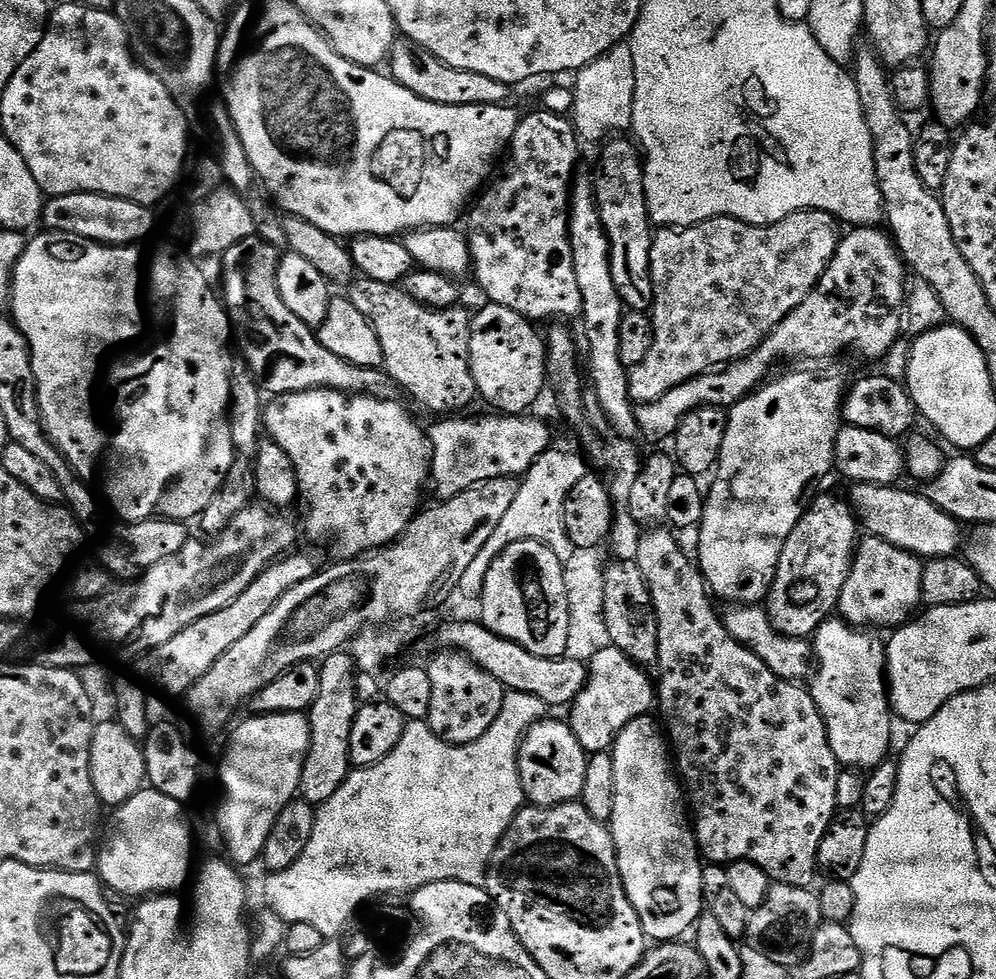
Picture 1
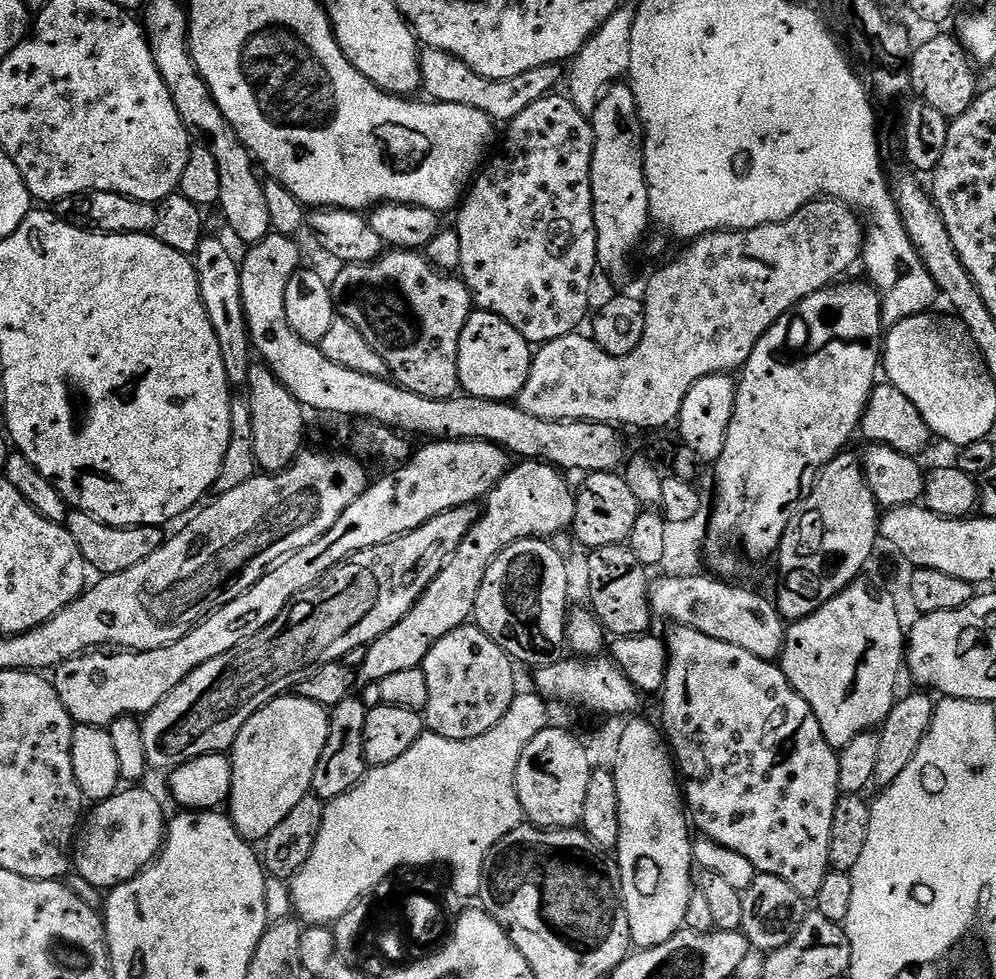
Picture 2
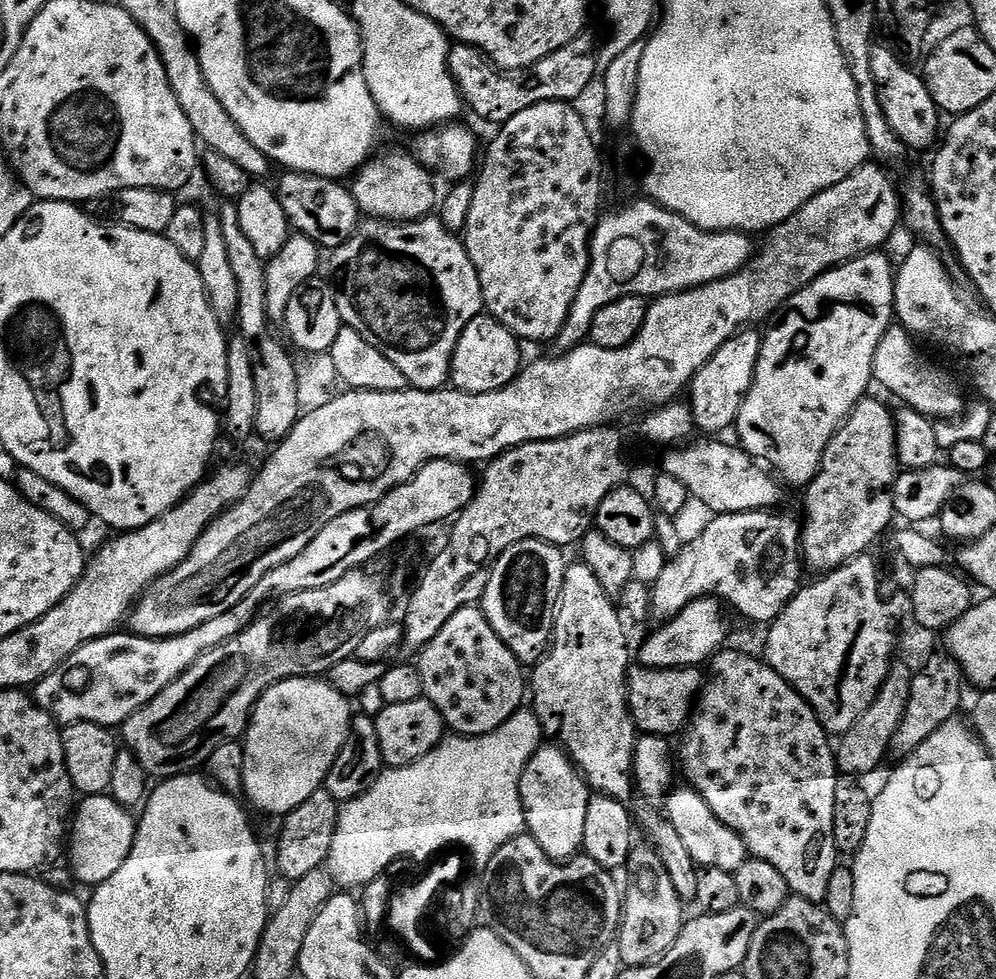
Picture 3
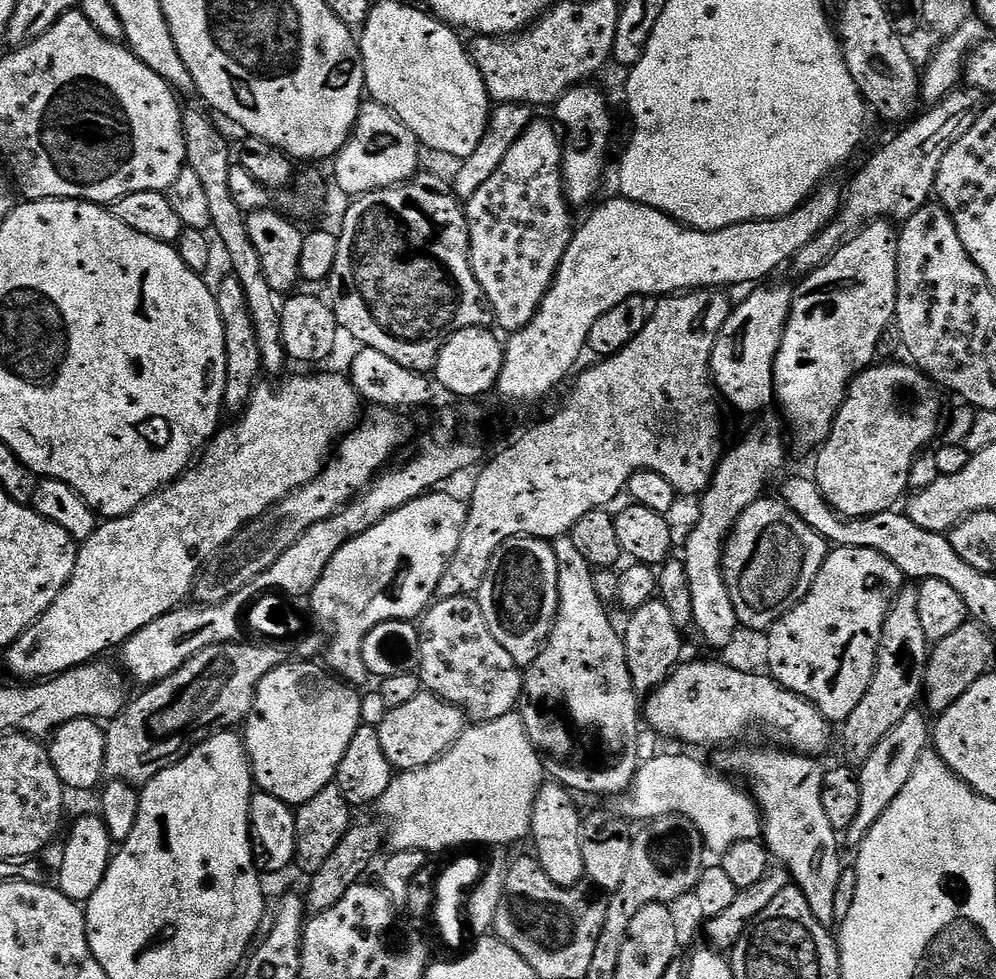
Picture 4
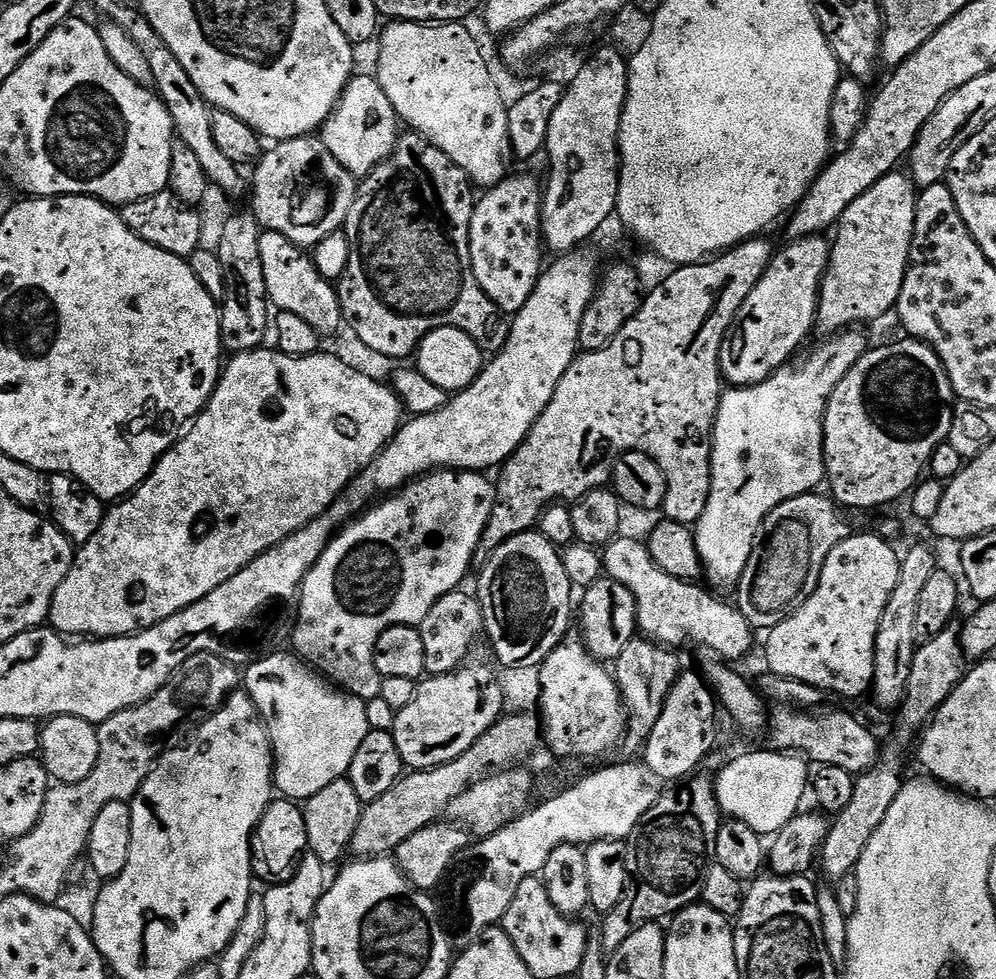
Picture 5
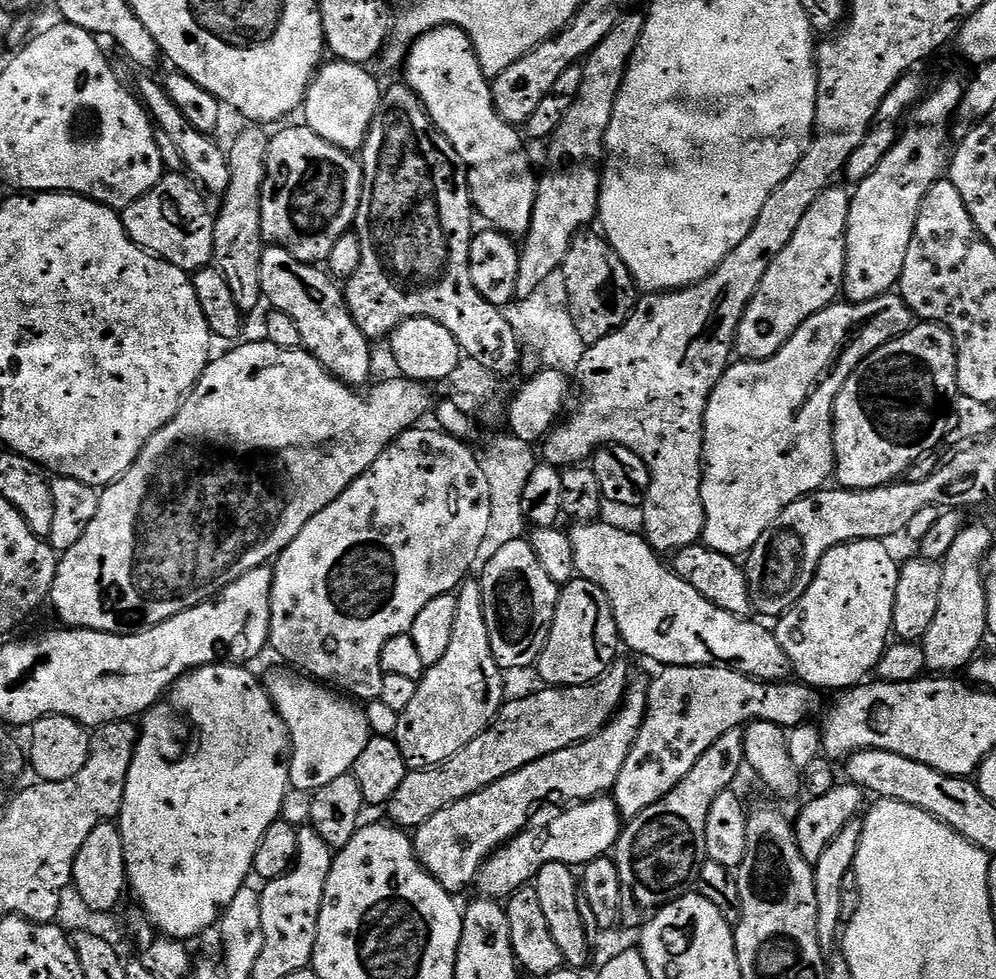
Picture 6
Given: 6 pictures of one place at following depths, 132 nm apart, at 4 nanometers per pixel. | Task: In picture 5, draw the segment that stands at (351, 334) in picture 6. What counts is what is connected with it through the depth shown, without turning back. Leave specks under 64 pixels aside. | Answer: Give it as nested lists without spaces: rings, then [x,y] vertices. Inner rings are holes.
[[[264,230],[260,234],[258,254],[262,254],[262,274],[266,274],[266,290],[273,309],[298,314],[298,318],[310,322],[310,326],[324,338],[342,328],[337,289],[333,281],[327,280],[319,272],[315,259],[305,249],[290,242],[282,234]]]

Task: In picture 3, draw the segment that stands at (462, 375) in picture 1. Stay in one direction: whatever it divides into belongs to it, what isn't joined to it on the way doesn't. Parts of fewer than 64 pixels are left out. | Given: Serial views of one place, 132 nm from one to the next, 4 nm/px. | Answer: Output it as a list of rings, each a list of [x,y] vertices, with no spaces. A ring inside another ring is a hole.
[[[435,215],[413,220],[411,224],[364,218],[352,237],[331,256],[326,272],[328,268],[332,275],[331,290],[341,325],[362,334],[378,354],[386,354],[386,358],[402,370],[411,387],[423,392],[437,392],[445,387],[452,375],[452,355],[462,330],[485,311],[478,270],[474,270],[463,239],[446,230]]]

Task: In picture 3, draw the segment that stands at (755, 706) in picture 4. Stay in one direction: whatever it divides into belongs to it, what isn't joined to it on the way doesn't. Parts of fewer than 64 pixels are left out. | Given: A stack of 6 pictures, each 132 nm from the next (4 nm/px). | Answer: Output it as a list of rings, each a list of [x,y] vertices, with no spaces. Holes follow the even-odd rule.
[[[629,667],[628,711],[637,729],[650,736],[672,738],[674,735],[675,737],[687,725],[689,715],[699,697],[702,687],[702,672],[700,676],[700,671],[699,667]]]

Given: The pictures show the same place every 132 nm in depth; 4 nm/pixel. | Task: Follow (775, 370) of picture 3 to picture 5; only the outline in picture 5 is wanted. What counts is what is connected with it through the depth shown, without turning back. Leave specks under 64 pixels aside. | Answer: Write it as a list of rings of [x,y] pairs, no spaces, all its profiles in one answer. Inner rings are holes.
[[[897,170],[874,182],[842,214],[834,232],[836,244],[834,240],[828,253],[828,268],[820,282],[820,303],[816,306],[816,324],[824,327],[825,333],[836,334],[860,326],[863,320],[876,320],[895,309],[914,238],[917,195],[911,177]]]

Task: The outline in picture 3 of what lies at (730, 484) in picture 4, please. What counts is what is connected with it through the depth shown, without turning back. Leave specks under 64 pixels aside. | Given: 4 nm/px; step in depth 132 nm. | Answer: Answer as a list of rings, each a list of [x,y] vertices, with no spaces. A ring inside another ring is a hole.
[[[716,598],[692,600],[671,620],[661,623],[653,636],[644,640],[640,648],[641,668],[695,668],[711,661],[726,644],[724,616],[720,613],[721,601]]]

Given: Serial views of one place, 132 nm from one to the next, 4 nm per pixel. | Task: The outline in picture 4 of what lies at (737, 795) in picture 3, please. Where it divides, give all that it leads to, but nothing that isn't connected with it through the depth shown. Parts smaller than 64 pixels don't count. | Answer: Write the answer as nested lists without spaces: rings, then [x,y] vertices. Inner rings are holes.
[[[744,746],[721,751],[724,753],[720,756],[719,767],[729,768],[724,769],[729,773],[741,772],[752,779],[750,792],[756,801],[756,807],[762,813],[762,843],[767,848],[769,857],[788,871],[795,887],[801,888],[818,922],[826,926],[835,925],[837,918],[834,914],[834,894],[838,891],[842,863],[840,864],[840,852],[836,849],[838,833],[826,819],[826,810],[822,810],[825,769],[820,768],[821,761],[791,750],[777,750],[772,746],[740,747]]]

